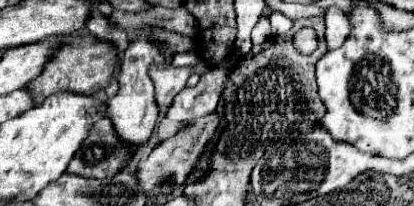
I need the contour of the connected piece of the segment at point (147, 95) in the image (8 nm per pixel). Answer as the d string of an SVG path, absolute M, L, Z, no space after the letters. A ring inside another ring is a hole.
M137 39L135 43L131 43L129 49L125 51L121 71L117 75L119 91L117 91L117 95L113 95L107 101L107 117L111 119L119 141L129 145L131 153L137 153L149 141L149 137L153 133L153 127L155 127L155 121L159 115L159 107L155 103L153 81L149 79L147 71L153 63L163 63L163 61L165 61L165 57L161 55L161 47L157 43L151 43L147 39Z

